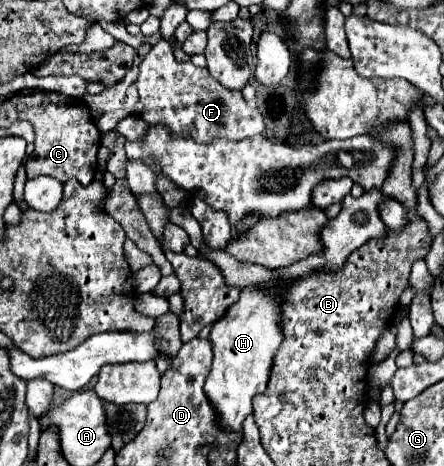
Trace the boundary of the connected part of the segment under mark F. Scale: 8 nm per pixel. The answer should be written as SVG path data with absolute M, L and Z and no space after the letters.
M167 38L151 46L143 58L135 86L139 92L137 106L103 113L96 122L101 134L113 130L117 122L127 116L139 116L151 126L167 126L175 138L195 138L195 142L213 142L215 138L245 140L265 130L261 112L249 106L239 90L227 90L207 68L199 68L191 60L179 62L173 54L173 42Z

